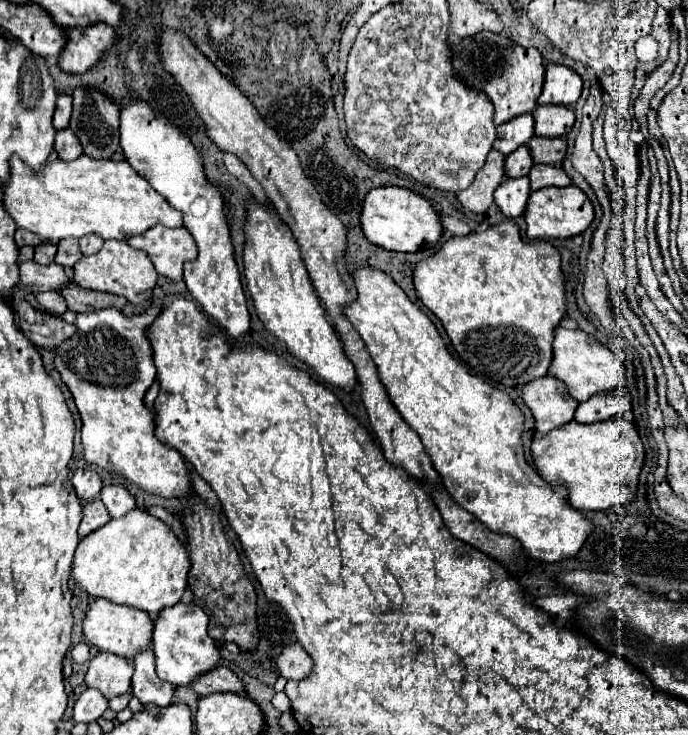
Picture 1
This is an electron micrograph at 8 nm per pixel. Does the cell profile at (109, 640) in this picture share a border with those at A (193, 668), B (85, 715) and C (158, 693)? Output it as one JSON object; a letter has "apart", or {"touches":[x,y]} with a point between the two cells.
{"A":{"touches":[152,632]},"B":"apart","C":{"touches":[141,651]}}

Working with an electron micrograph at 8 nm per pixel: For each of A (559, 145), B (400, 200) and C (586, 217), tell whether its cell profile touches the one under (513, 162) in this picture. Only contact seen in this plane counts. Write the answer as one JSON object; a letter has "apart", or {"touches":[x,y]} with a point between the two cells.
{"A":{"touches":[530,154]},"B":"apart","C":"apart"}

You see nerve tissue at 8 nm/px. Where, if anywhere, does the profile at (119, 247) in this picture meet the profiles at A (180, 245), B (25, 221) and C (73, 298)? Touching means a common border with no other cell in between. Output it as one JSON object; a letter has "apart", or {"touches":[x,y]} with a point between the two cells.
{"A":{"touches":[146,254]},"B":{"touches":[116,240]},"C":{"touches":[100,290]}}

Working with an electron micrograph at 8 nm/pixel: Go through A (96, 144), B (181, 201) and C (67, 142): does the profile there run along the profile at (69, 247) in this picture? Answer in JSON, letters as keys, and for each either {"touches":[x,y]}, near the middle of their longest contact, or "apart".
{"A":"apart","B":"apart","C":"apart"}

